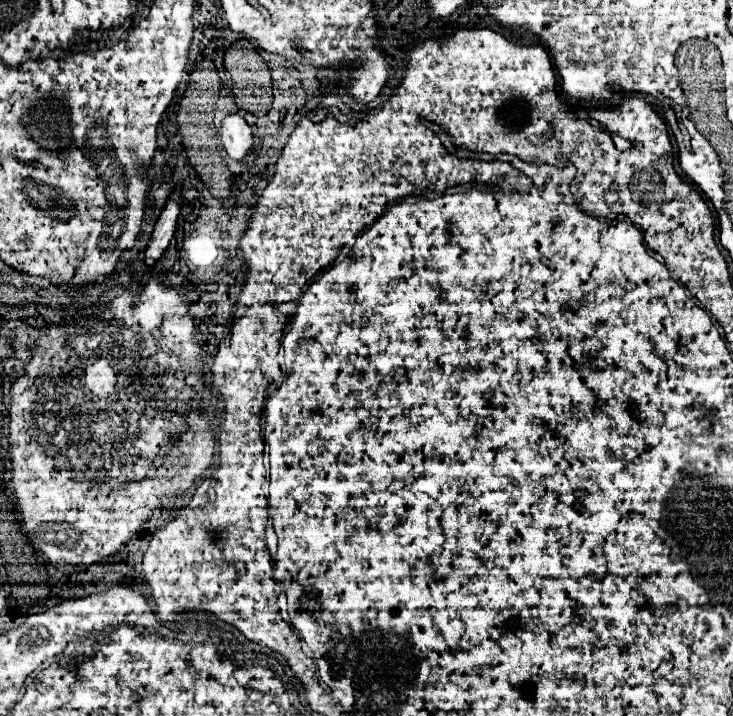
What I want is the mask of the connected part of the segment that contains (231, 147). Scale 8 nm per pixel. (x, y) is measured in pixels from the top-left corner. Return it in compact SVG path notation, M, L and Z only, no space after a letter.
M240 114L224 116L218 128L218 136L220 136L222 148L234 160L242 160L246 152L252 148L252 130Z

